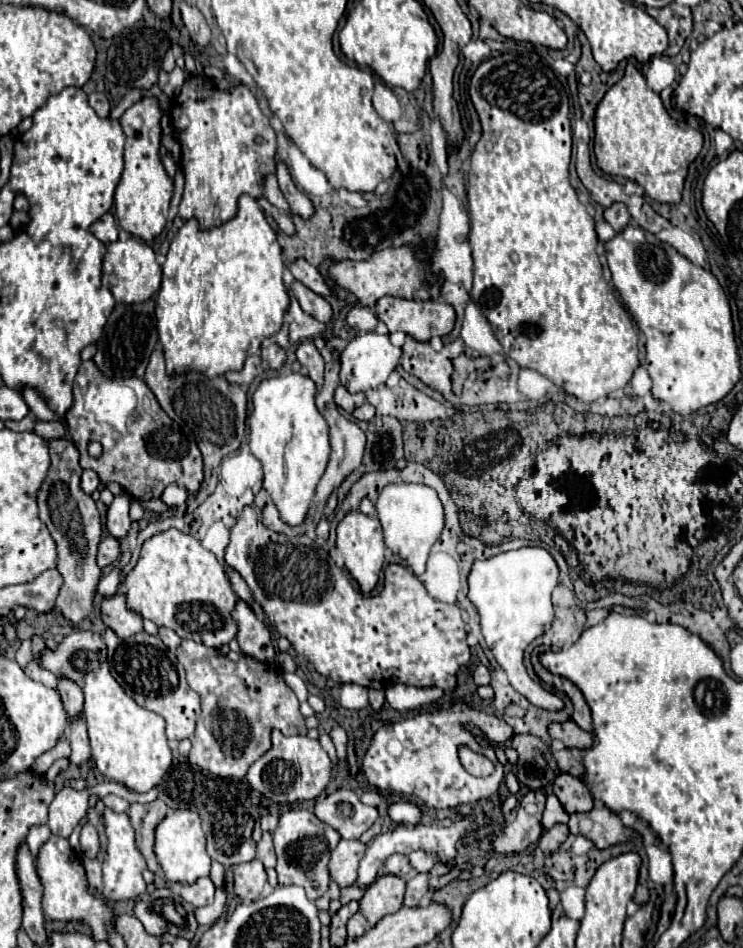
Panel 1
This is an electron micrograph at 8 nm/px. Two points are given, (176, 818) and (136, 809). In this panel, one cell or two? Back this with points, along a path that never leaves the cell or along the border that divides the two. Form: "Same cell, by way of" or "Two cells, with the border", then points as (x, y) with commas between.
Two cells, with the border (161, 871), (157, 856), (154, 852), (154, 836), (157, 825), (166, 817), (168, 808), (170, 806)

